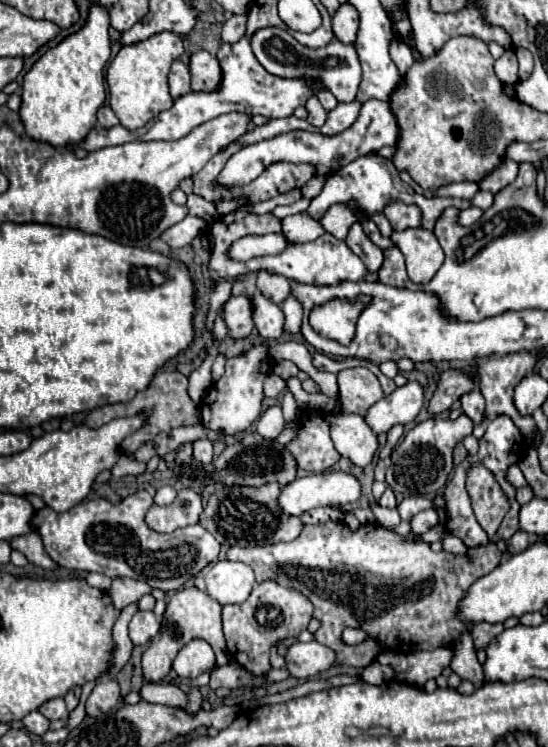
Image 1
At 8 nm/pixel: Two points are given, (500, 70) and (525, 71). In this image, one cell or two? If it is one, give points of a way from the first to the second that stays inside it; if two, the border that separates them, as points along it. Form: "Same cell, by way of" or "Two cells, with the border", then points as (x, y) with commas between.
Two cells, with the border (514, 47), (519, 63), (519, 80)

